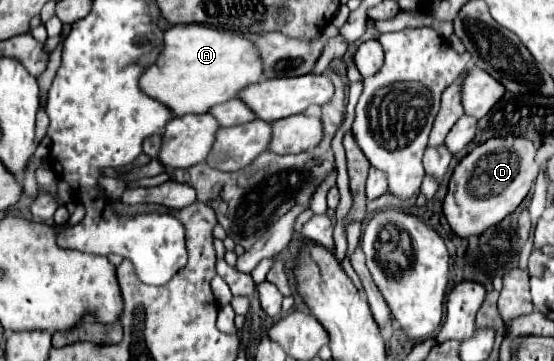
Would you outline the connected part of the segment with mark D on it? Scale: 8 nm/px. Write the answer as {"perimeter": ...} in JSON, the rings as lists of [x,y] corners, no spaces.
{"perimeter":[[[492,137],[486,143],[472,149],[454,169],[448,181],[448,193],[442,203],[444,217],[450,229],[468,239],[472,235],[480,235],[488,227],[500,223],[506,215],[510,215],[522,199],[528,195],[536,175],[538,165],[534,161],[536,145],[526,141],[524,137]]]}

